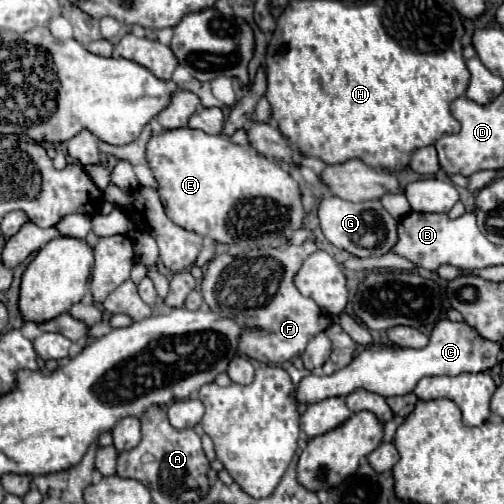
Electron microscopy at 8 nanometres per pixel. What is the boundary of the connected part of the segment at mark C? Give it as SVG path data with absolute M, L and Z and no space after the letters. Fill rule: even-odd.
M442 319L436 323L430 343L424 349L390 349L386 345L372 345L366 347L360 355L352 359L350 365L344 369L332 373L332 375L316 375L310 373L304 377L296 389L292 391L292 397L300 405L312 405L316 401L322 401L326 397L346 397L348 393L356 389L366 389L372 393L378 393L382 397L396 397L396 395L408 395L414 391L416 383L422 377L440 377L440 375L458 375L458 373L480 373L498 363L500 345L482 339L470 325L466 323L454 323L448 319Z

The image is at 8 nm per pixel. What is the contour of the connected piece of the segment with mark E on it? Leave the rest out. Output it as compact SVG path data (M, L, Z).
M172 129L164 135L154 135L148 141L148 163L158 179L158 193L164 203L168 217L202 237L210 237L216 243L226 245L246 245L248 239L256 239L262 235L286 237L290 239L296 229L304 227L306 211L302 205L300 183L284 171L276 161L256 153L252 147L242 147L224 139L222 135L208 135L196 129Z

